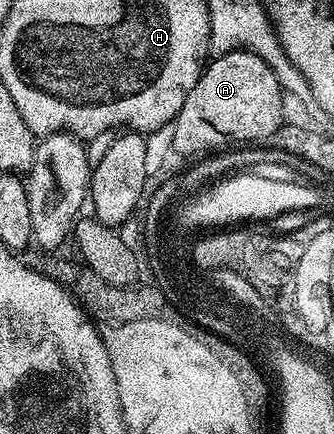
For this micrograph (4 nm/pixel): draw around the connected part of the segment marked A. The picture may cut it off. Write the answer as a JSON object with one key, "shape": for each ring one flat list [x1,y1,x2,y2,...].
{"shape":[[241,50,216,55,176,115,171,132,172,151,195,156,223,140,268,141,284,119,284,103,286,96,278,85,278,77,270,73,270,65,262,57]]}

